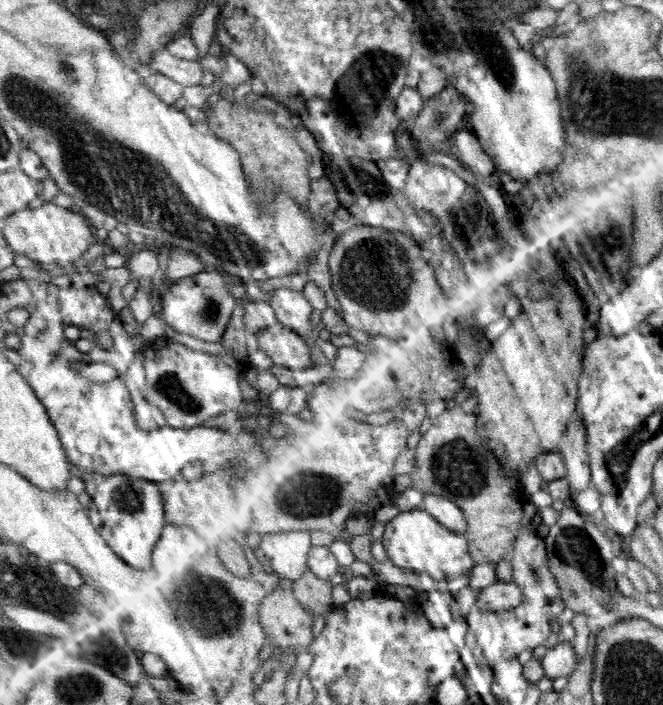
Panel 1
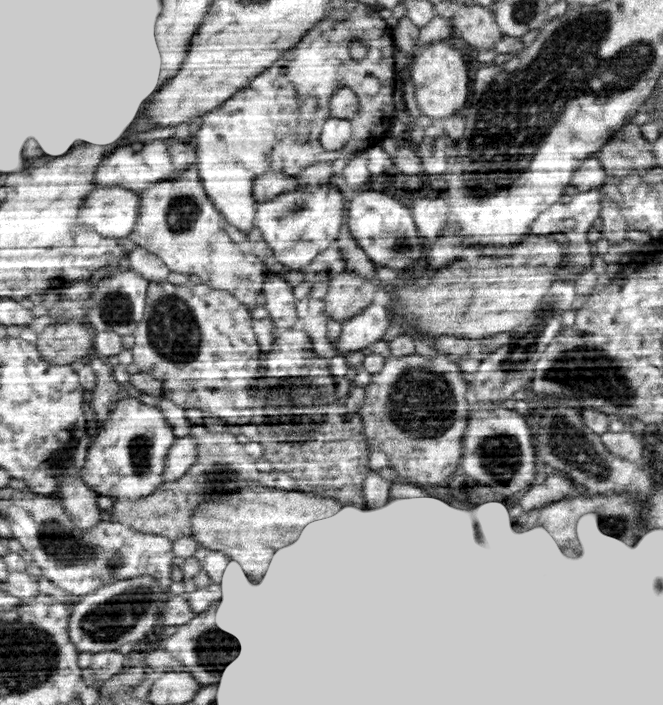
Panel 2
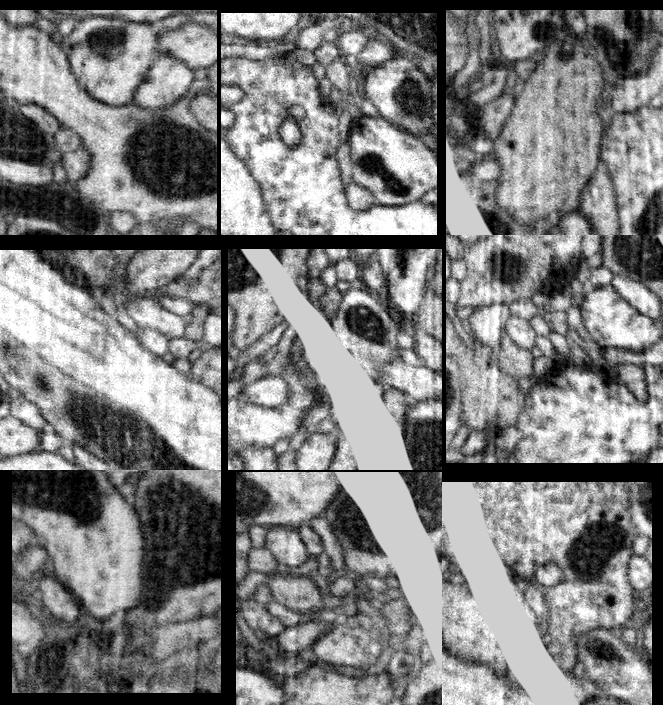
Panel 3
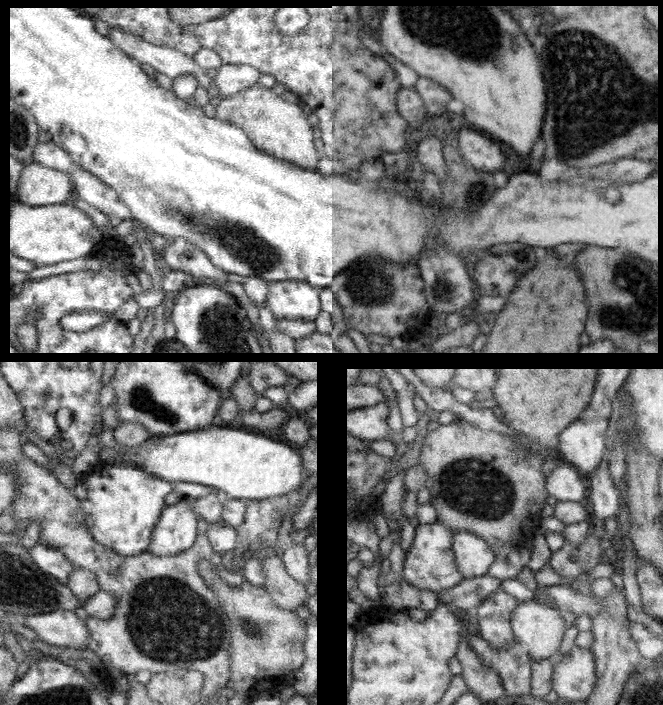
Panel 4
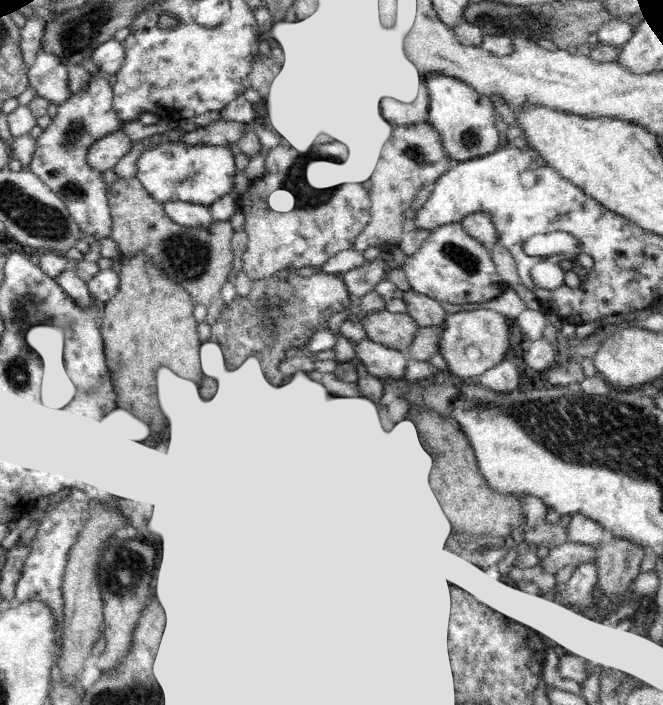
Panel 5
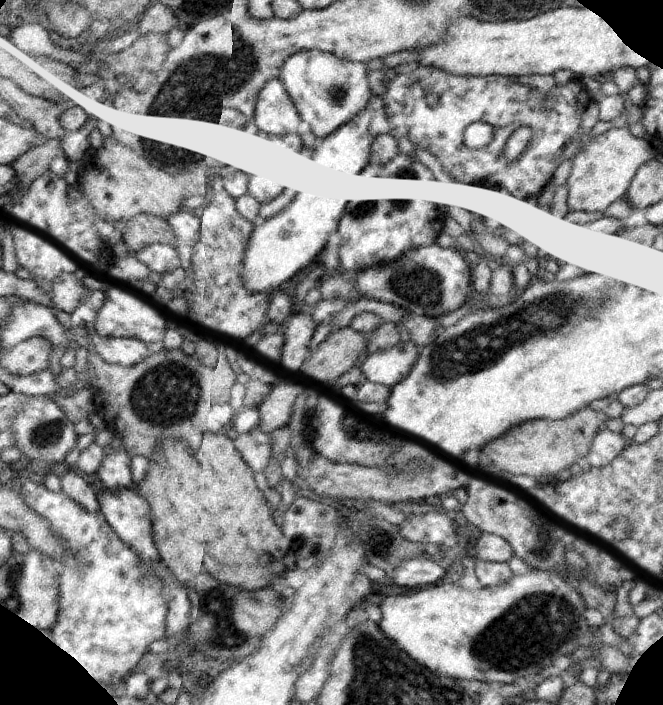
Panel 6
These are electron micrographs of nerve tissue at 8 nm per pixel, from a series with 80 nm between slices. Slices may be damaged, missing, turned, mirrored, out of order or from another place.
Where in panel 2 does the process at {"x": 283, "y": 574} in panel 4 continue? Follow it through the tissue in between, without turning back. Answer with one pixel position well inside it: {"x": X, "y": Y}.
{"x": 64, "y": 344}

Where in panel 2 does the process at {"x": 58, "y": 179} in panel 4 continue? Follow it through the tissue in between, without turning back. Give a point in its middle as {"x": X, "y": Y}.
{"x": 477, "y": 28}

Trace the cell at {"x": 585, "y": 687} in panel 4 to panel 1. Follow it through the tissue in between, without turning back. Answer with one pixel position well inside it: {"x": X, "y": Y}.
{"x": 561, "y": 661}

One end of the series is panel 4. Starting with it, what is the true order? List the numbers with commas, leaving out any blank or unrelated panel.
4, 6, 3, 1, 5, 2

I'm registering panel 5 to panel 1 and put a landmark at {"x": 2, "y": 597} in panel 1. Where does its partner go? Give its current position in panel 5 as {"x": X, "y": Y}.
{"x": 554, "y": 0}

